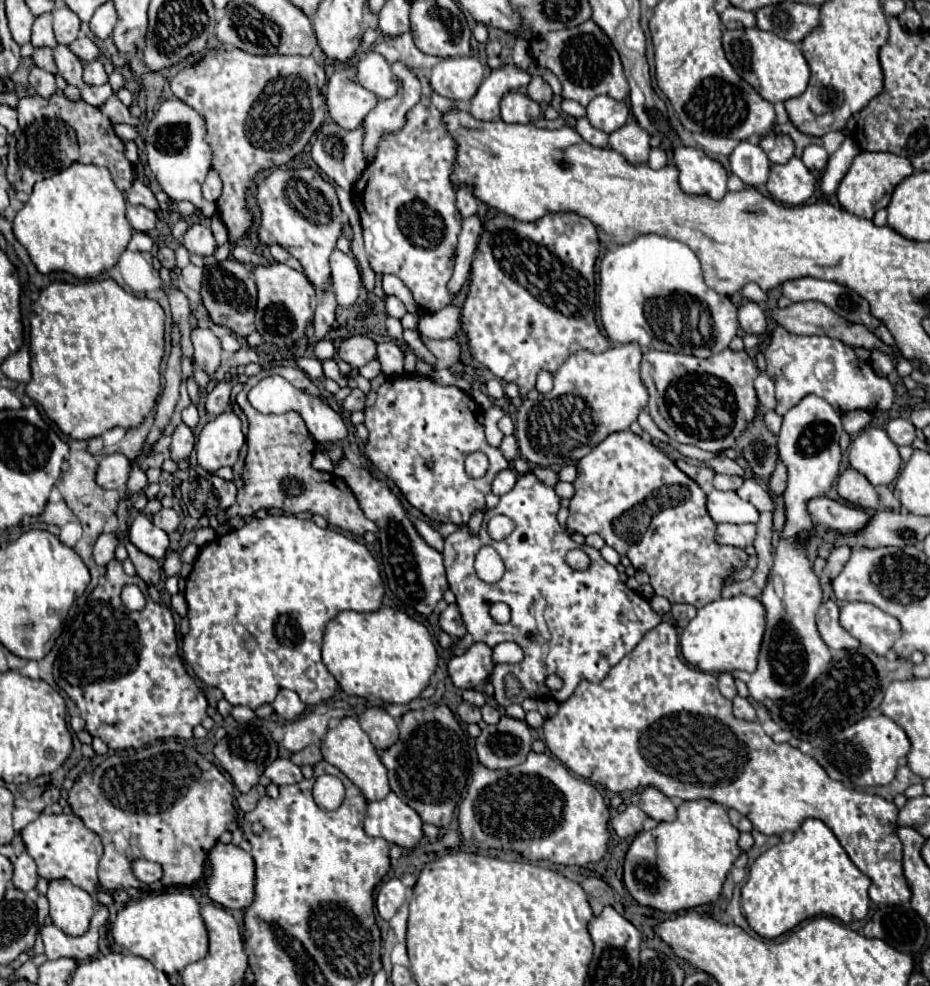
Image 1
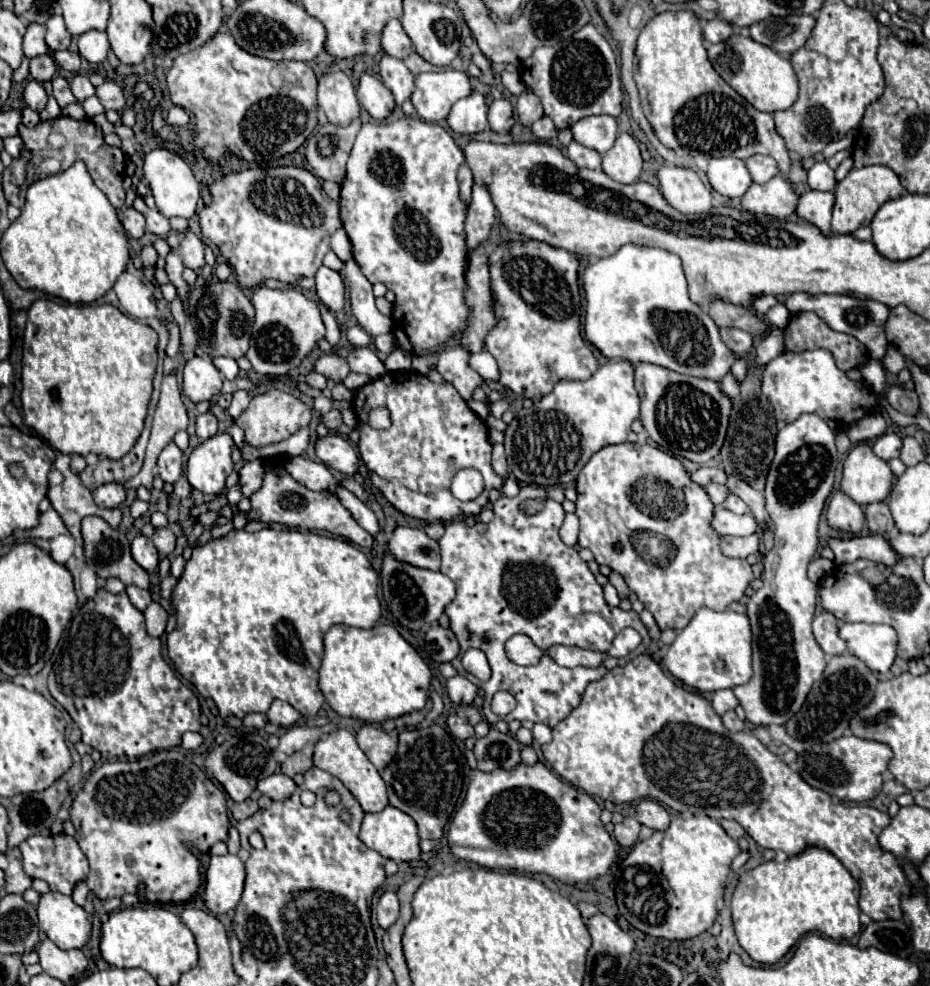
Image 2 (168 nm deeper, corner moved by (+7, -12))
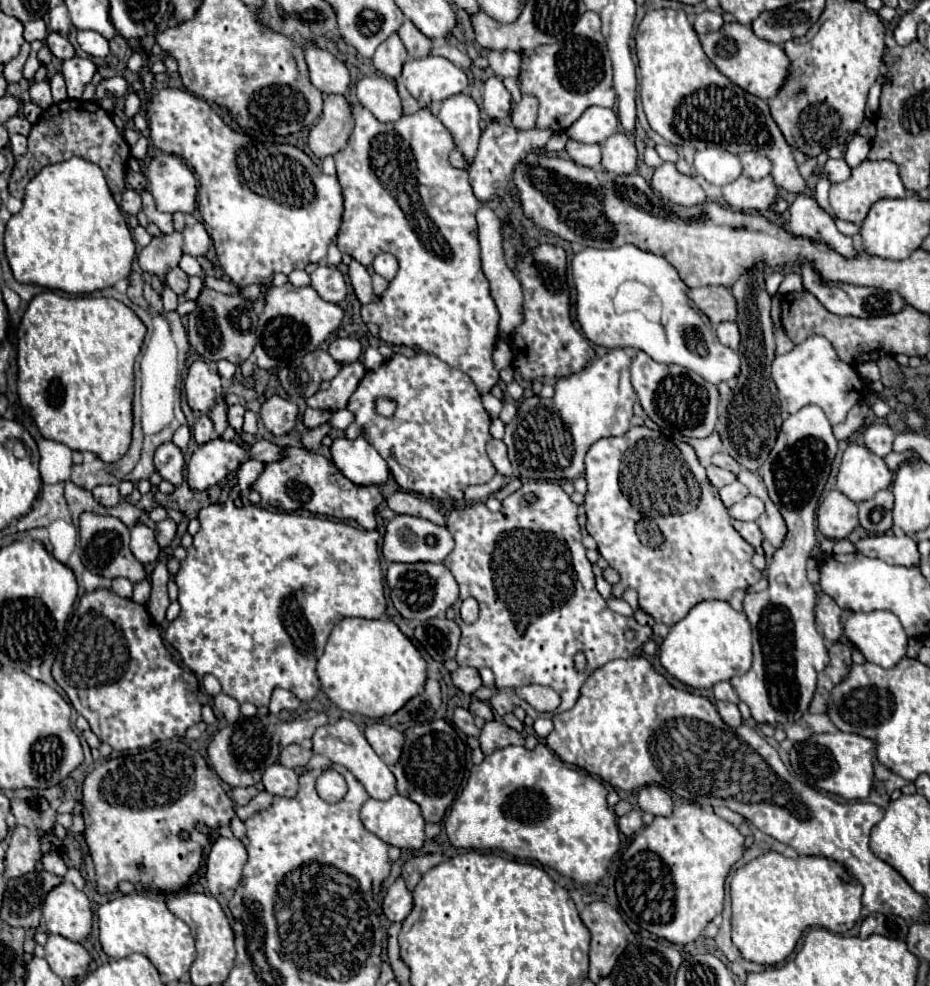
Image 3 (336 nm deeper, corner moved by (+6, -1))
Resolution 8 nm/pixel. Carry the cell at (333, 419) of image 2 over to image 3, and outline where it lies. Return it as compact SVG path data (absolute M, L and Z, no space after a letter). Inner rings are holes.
M307 408L303 414L303 424L307 428L317 428L325 422L329 422L333 416L333 410L317 410L317 408Z

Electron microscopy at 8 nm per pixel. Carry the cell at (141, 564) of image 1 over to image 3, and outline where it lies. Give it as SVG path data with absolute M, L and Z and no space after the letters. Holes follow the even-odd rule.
M83 512L79 518L79 538L81 538L81 560L83 564L99 576L105 578L117 578L125 576L133 584L141 582L145 578L143 564L129 552L129 528L121 524L121 520L113 516L101 516L93 512Z

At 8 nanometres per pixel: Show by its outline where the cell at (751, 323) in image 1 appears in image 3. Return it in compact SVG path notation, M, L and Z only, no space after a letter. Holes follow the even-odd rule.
M721 322L717 328L715 328L721 344L737 350L739 348L739 342L741 342L741 332L737 328L737 322Z

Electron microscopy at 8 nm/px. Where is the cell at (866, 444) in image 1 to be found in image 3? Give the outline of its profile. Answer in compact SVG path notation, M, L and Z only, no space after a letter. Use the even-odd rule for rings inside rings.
M863 444L847 446L837 474L837 488L845 496L859 504L873 498L879 490L889 488L891 482L893 472L881 456L869 452L869 448Z

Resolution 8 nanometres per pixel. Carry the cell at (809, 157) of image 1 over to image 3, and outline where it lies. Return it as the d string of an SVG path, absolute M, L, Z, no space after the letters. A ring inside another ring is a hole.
M829 158L819 172L819 178L827 178L831 184L843 182L849 176L851 176L851 168L845 164L845 160L833 160L833 158Z

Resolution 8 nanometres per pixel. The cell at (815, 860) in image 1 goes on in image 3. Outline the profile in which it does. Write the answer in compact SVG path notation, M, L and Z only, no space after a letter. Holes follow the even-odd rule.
M767 852L741 866L731 880L733 944L743 958L757 964L779 964L795 948L803 930L819 926L843 934L861 916L863 886L841 862L825 856L787 858Z

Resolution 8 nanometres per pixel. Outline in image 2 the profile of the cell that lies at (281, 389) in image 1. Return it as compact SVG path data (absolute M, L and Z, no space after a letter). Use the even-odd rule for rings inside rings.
M330 431L328 437L324 439L316 439L316 455L322 459L324 465L346 477L356 475L360 469L360 459L356 449L334 431Z

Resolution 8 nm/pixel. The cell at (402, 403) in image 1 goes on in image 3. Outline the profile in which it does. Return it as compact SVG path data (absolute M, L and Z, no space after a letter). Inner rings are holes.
M419 352L413 358L407 358L403 354L395 354L379 370L367 372L361 378L357 390L349 398L347 408L355 414L355 422L347 428L345 436L349 440L365 438L373 448L377 448L381 458L389 464L391 476L405 492L415 492L429 500L463 500L463 494L469 486L487 484L497 474L485 450L485 444L491 440L491 418L483 408L475 384L465 372L447 366L437 356ZM377 396L387 396L397 402L397 410L391 418L383 418L375 412Z

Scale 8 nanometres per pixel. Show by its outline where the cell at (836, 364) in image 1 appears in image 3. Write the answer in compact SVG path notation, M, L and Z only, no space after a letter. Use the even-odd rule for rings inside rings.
M811 336L803 344L797 344L791 352L775 356L771 366L771 376L777 384L781 408L795 414L807 404L817 404L823 408L831 424L845 420L845 414L867 396L867 386L857 370L843 360L839 360L835 348L823 336Z

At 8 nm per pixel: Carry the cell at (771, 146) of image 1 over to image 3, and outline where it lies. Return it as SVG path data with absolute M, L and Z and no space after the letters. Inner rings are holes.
M743 152L739 158L743 162L743 172L753 180L765 178L771 172L771 166L773 166L771 160L767 156L761 156L759 152Z

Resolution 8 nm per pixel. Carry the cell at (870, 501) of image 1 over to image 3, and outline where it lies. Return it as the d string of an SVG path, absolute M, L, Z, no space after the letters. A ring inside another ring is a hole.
M837 488L831 490L817 508L817 526L827 538L847 538L857 524L857 504Z

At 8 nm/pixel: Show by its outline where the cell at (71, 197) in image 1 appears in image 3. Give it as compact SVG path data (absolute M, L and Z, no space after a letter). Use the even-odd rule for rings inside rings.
M73 156L65 162L45 166L27 184L23 208L11 216L5 228L5 254L17 282L39 284L67 294L91 294L129 276L131 262L135 258L135 242L111 196L101 168L85 158Z

